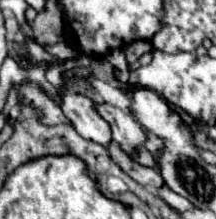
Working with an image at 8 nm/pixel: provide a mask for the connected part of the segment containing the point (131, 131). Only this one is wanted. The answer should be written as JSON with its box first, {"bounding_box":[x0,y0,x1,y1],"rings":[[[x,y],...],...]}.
{"bounding_box":[95,103,145,161],"rings":[[[109,103],[105,105],[95,105],[99,115],[111,125],[113,131],[113,141],[121,147],[123,153],[127,153],[133,161],[137,161],[139,151],[143,149],[145,143],[145,133],[135,121],[135,117],[119,107],[113,107]]]}

